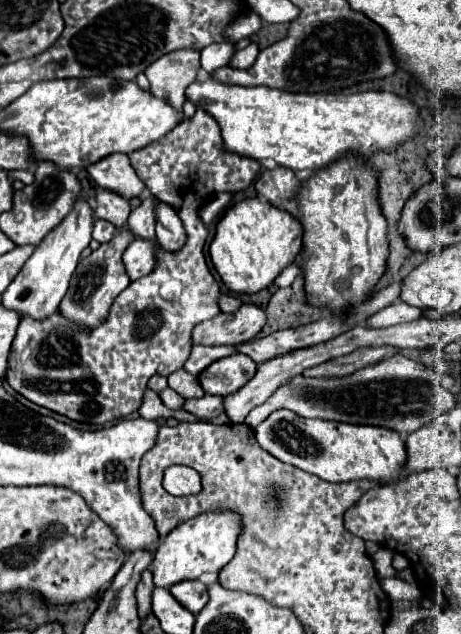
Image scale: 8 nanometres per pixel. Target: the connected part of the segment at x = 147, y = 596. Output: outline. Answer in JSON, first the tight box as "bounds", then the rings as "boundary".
{"bounds":[136,569,152,615],"boundary":[[[144,569],[136,587],[136,599],[138,599],[138,615],[146,615],[150,611],[150,603],[152,603],[152,573],[150,569]]]}

